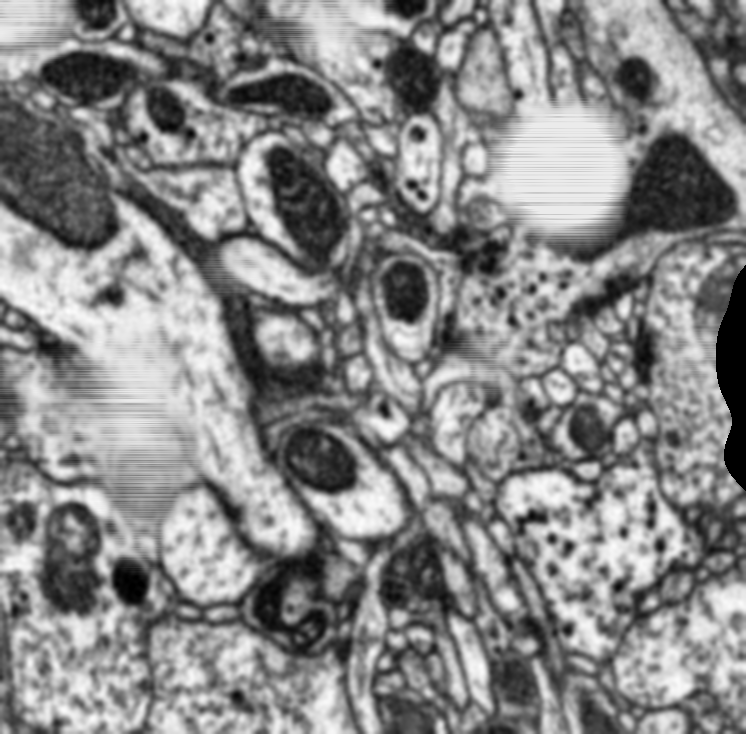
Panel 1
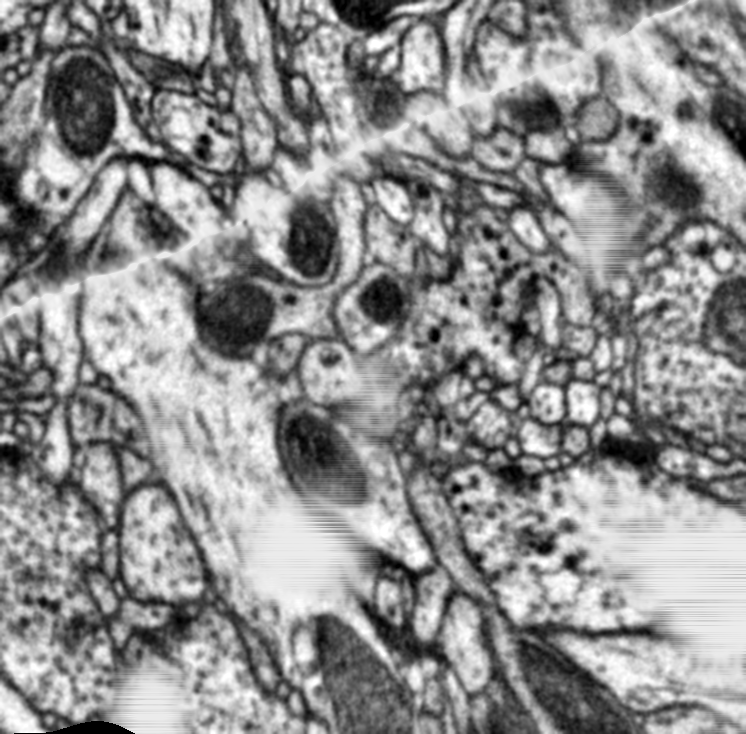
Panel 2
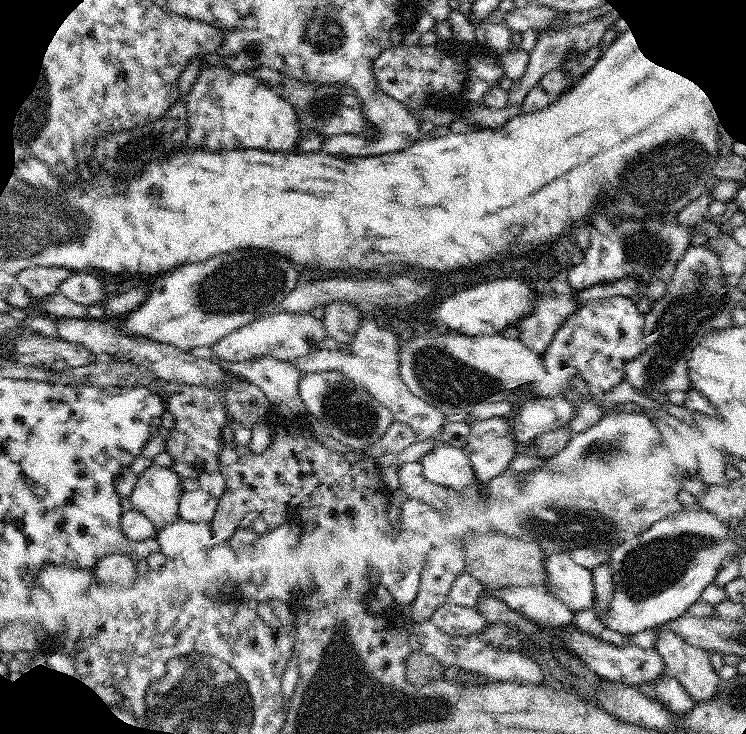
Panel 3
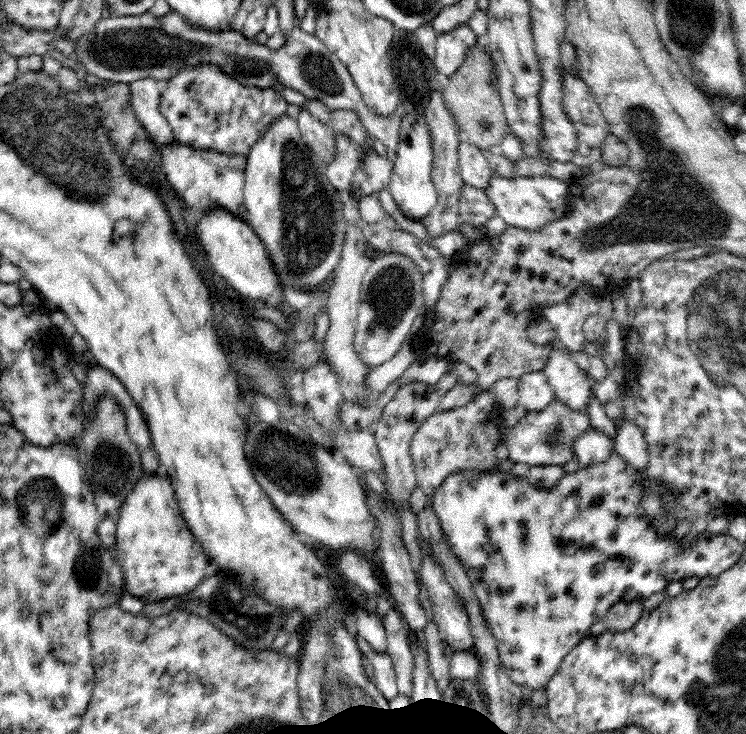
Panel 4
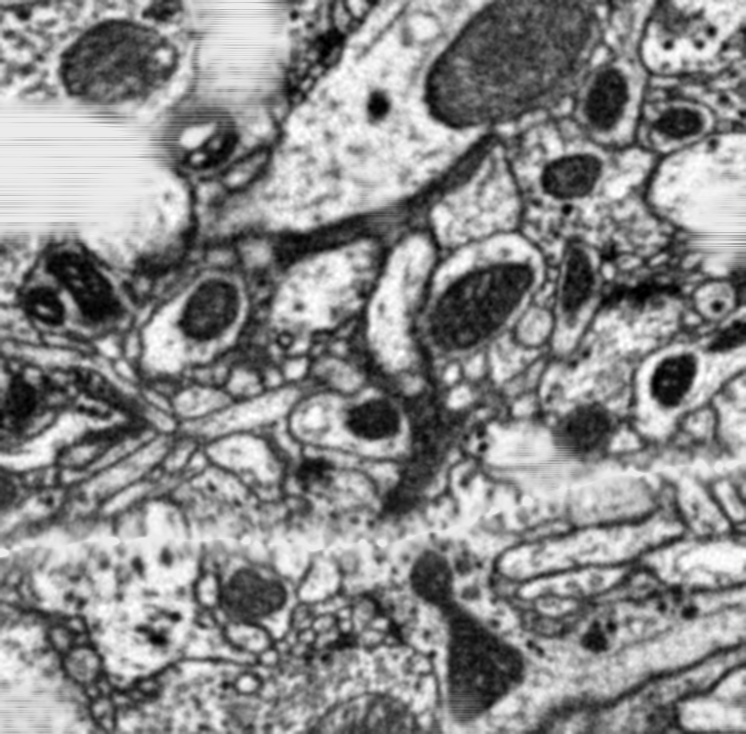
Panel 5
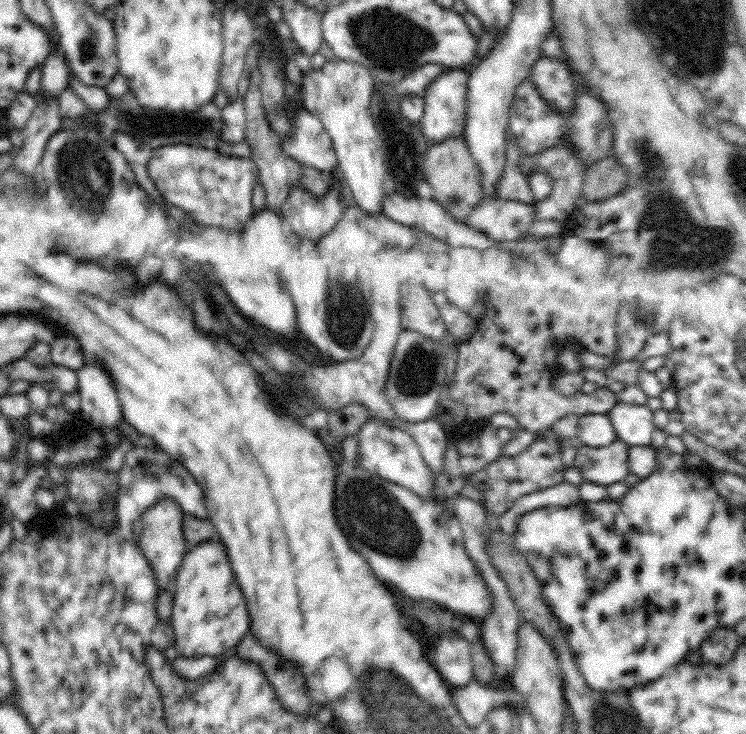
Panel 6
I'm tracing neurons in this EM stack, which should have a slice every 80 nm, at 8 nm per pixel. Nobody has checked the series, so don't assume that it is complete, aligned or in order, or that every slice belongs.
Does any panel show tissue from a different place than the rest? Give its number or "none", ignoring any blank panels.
none

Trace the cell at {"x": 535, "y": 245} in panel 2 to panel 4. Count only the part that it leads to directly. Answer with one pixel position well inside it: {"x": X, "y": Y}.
{"x": 526, "y": 203}

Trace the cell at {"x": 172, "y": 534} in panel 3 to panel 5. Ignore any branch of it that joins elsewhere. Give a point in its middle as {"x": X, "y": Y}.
{"x": 325, "y": 579}

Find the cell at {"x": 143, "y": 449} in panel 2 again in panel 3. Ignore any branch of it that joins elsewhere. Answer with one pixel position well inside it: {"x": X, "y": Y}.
{"x": 312, "y": 0}

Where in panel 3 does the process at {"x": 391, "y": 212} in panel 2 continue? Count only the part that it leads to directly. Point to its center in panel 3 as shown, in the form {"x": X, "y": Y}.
{"x": 447, "y": 465}

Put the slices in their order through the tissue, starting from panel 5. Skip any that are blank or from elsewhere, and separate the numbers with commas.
5, 1, 4, 3, 6, 2

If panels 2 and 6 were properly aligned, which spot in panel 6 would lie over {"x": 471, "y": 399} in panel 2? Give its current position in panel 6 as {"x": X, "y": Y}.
{"x": 516, "y": 442}

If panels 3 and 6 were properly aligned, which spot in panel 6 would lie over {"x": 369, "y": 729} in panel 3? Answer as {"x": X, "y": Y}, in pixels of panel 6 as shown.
{"x": 680, "y": 194}

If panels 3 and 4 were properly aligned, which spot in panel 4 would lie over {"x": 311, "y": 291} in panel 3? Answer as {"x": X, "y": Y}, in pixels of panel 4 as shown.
{"x": 274, "y": 403}

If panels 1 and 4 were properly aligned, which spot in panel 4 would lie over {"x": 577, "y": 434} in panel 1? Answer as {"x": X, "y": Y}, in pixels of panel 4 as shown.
{"x": 541, "y": 439}

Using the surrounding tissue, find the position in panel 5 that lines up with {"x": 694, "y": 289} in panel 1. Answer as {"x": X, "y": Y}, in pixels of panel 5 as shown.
{"x": 389, "y": 690}

